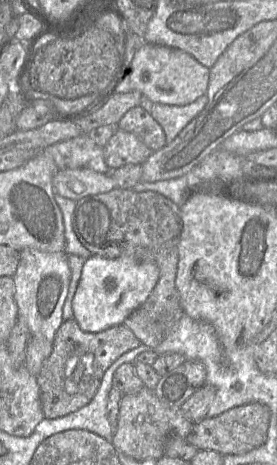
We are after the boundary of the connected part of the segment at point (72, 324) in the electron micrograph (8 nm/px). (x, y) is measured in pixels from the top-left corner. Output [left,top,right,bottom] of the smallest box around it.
[37,318,139,419]

